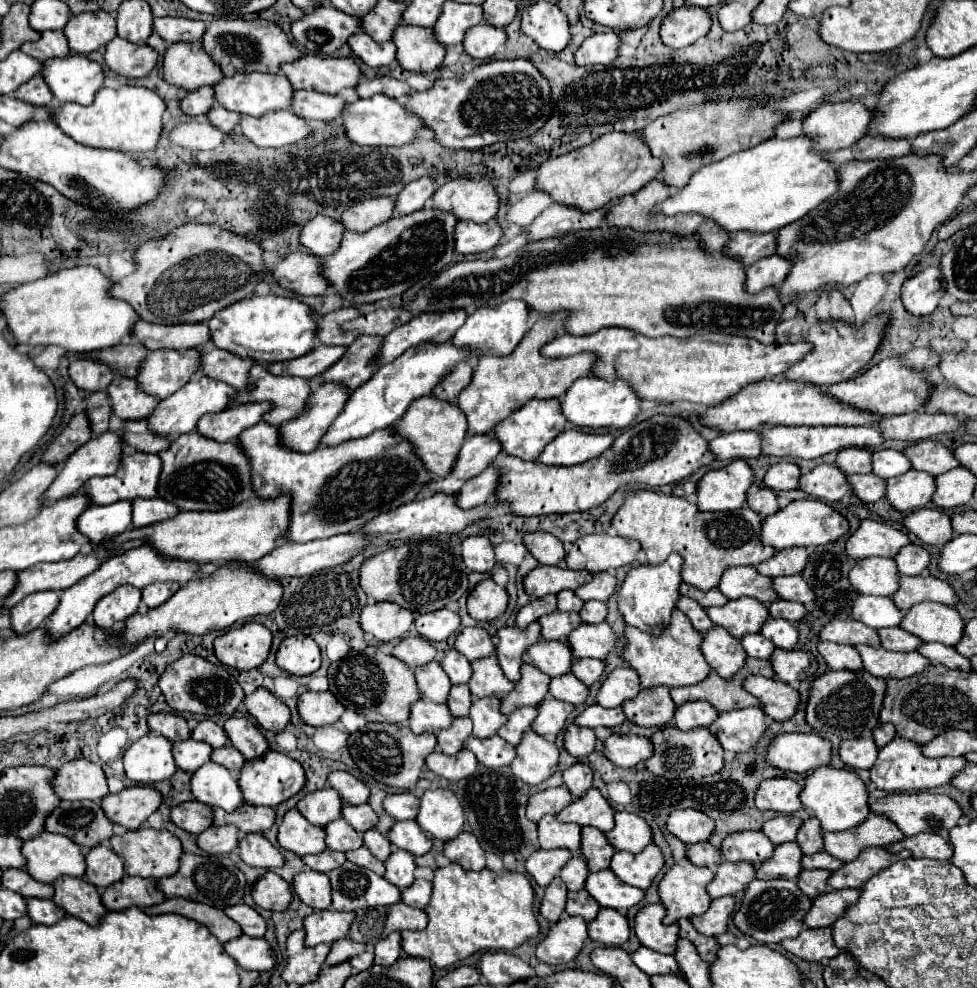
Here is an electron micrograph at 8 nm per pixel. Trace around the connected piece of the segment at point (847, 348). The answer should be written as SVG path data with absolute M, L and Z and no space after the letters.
M796 314L796 318L780 322L776 328L776 342L782 342L782 336L786 336L788 342L810 342L812 344L812 350L784 372L786 380L808 382L808 384L816 384L822 388L848 380L862 366L866 366L870 358L874 356L876 348L880 346L886 322L888 322L886 316L876 316L870 322L866 322L862 328L856 328L846 322L806 320L804 314Z

